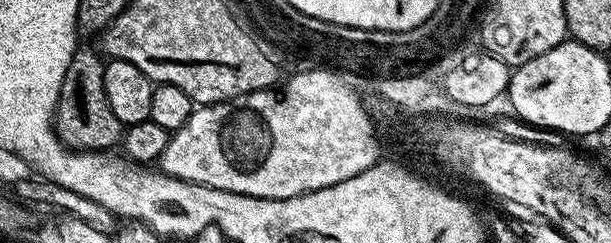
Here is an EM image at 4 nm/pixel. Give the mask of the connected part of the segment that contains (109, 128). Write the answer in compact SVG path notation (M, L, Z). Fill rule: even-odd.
M85 46L78 47L71 58L71 66L67 66L67 74L63 74L63 86L59 90L55 113L55 127L59 139L65 143L65 147L83 152L116 149L122 143L127 129L126 125L119 122L119 118L115 118L115 110L111 110L107 102L103 86L106 61L94 52Z

